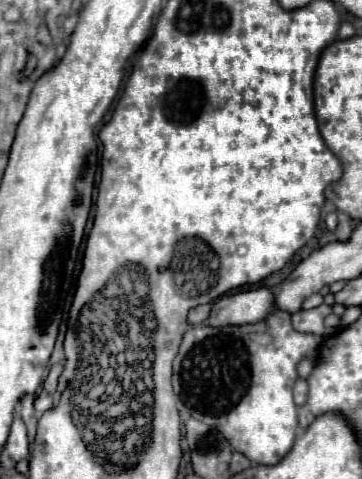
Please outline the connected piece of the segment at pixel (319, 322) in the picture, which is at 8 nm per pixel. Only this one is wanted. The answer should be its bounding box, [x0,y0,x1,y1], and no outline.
[292,305,332,335]

